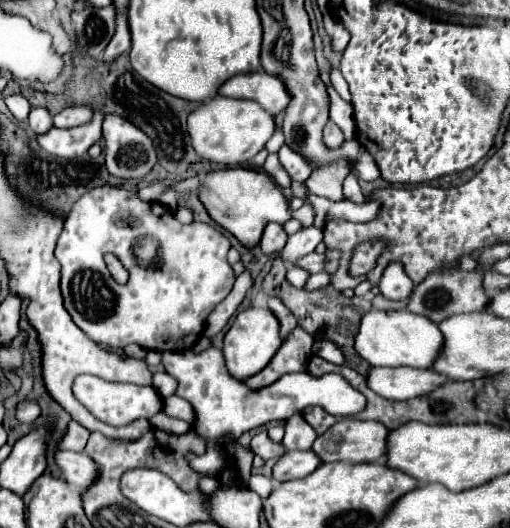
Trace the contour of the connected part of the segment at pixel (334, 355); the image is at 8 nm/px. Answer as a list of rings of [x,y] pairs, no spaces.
[[[324,339],[314,342],[312,353],[317,356],[322,356],[323,359],[333,364],[346,364],[345,357],[340,349],[334,343]]]

